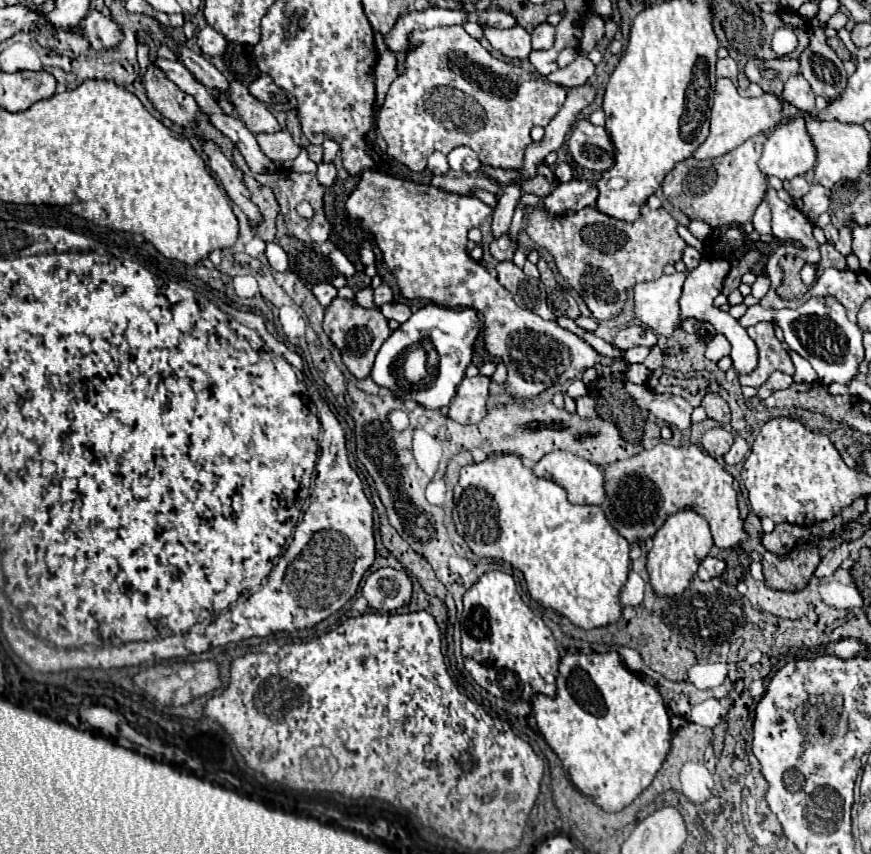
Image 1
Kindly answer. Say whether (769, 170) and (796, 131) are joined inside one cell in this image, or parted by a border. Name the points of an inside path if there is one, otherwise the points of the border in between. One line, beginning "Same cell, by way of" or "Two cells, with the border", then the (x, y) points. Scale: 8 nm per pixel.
Same cell, by way of (794, 138)

